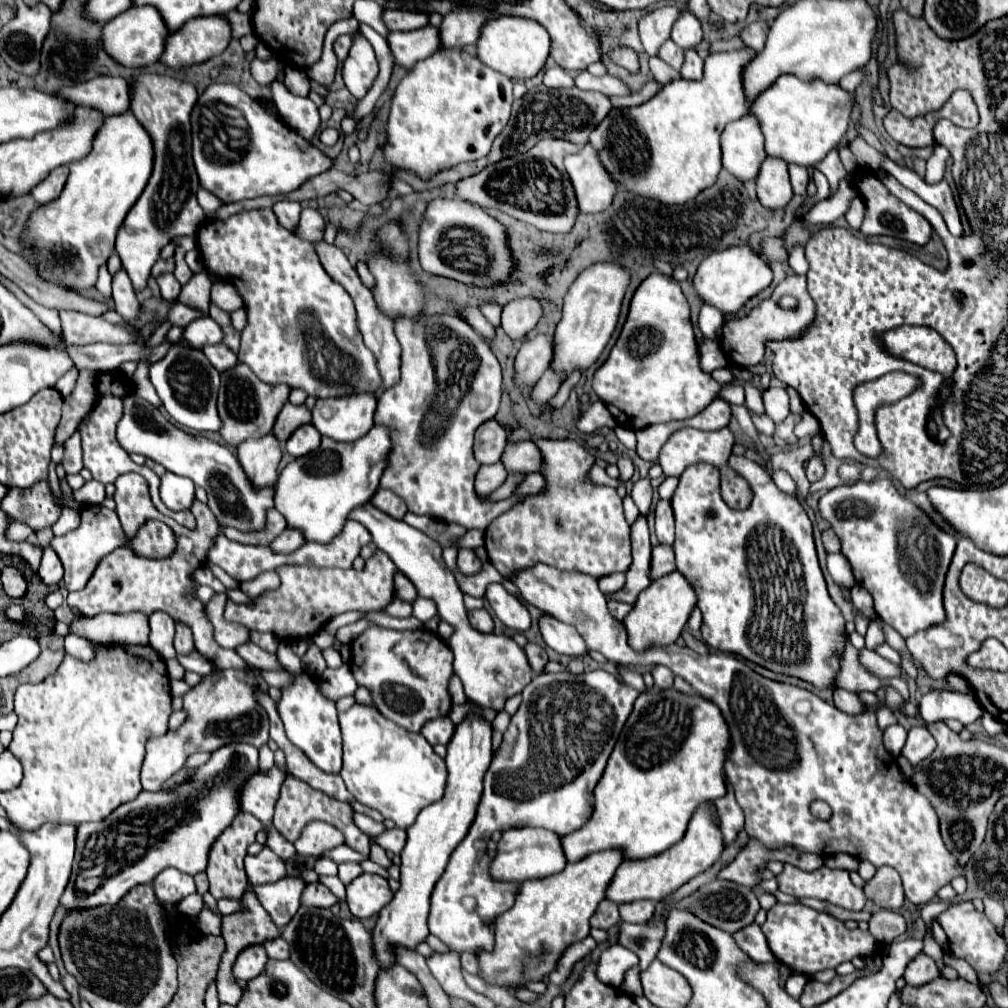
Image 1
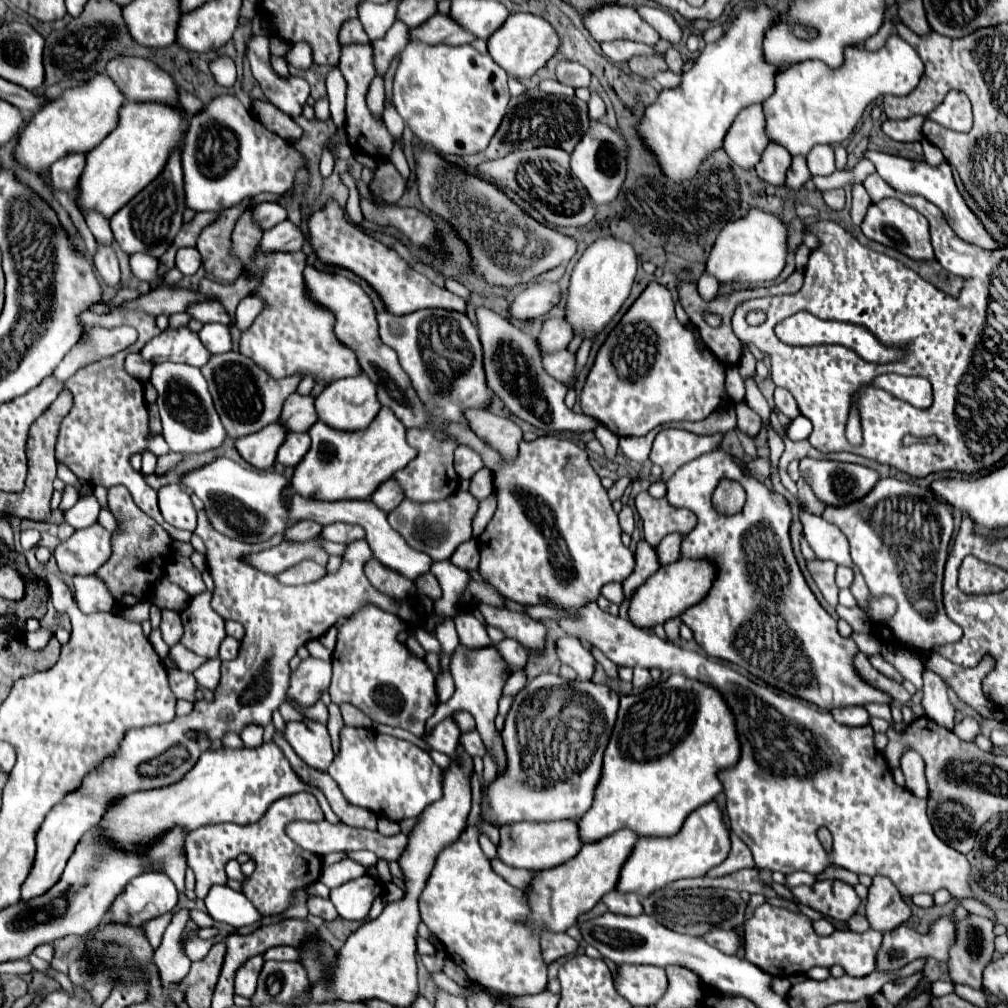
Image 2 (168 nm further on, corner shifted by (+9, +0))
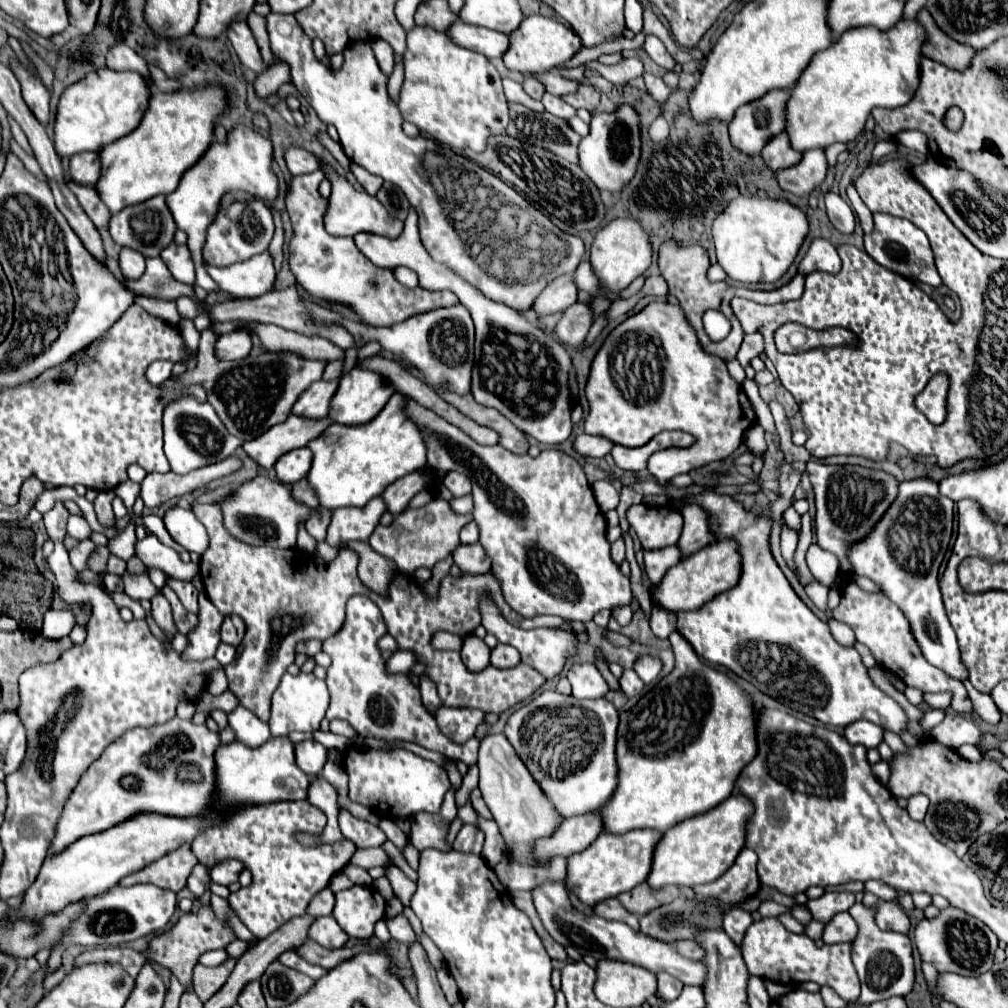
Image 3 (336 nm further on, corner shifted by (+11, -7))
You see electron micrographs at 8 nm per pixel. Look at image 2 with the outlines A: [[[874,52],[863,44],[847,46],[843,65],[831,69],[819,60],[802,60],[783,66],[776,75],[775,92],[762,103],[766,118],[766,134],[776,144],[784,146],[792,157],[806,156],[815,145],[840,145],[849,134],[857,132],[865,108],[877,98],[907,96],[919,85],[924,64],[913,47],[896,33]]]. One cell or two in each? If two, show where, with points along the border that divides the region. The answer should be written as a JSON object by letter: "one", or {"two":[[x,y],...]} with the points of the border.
{"A":"one"}

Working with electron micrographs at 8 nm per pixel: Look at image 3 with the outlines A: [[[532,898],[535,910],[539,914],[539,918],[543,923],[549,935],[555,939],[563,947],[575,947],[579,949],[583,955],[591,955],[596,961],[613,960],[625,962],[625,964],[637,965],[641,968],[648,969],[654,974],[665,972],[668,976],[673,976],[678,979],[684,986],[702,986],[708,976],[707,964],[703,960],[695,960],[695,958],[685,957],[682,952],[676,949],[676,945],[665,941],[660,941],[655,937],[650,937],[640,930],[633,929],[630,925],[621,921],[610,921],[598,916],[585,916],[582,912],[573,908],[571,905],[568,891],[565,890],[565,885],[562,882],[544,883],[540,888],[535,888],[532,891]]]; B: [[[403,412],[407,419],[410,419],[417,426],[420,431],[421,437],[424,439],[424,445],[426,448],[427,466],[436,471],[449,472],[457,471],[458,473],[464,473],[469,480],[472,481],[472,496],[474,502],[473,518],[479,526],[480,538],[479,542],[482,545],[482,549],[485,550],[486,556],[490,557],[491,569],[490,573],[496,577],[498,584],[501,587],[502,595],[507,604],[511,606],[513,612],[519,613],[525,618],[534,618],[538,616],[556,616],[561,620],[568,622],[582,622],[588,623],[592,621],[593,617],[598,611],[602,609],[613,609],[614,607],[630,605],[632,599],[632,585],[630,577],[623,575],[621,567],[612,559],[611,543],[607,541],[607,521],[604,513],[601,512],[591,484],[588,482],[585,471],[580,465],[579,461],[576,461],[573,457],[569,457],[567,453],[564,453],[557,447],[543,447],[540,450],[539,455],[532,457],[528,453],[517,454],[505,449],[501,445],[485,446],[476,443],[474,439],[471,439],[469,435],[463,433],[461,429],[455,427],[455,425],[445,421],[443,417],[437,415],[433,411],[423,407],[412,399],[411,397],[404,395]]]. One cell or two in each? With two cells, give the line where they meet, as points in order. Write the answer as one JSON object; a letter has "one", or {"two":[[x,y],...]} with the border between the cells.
{"A":"one","B":"one"}

